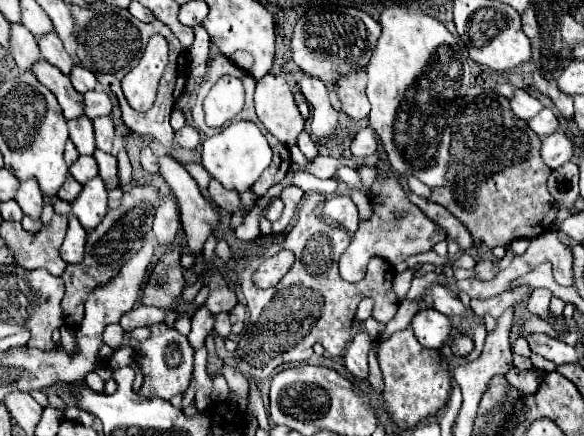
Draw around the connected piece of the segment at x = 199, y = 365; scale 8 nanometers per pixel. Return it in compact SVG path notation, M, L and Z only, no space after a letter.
M202 345L198 349L198 357L196 357L196 365L194 365L194 389L196 389L196 407L198 409L208 409L210 405L210 391L212 391L212 379L206 373L206 357L208 351Z

